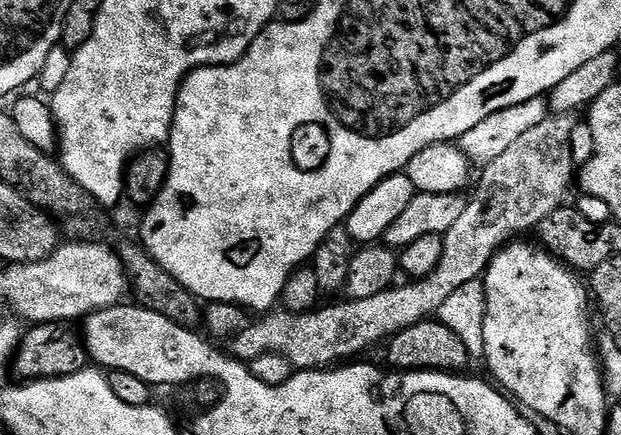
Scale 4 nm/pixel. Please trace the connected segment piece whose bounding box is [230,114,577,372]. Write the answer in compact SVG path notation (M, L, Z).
M549 114L545 120L538 122L538 126L534 126L526 134L522 134L522 138L518 138L518 142L513 142L511 146L508 147L506 151L500 157L494 158L494 162L483 165L482 171L484 172L480 176L480 185L476 188L476 193L470 196L468 200L468 205L466 210L462 210L462 215L454 222L454 226L450 226L450 230L446 230L442 237L442 259L439 260L438 266L430 273L426 278L421 280L412 280L411 282L404 282L404 284L399 288L399 286L393 286L387 288L382 294L374 294L374 298L362 298L361 300L349 300L347 298L341 299L341 304L328 304L325 303L323 306L317 307L311 312L294 313L287 310L272 310L267 314L261 315L259 317L260 324L256 322L249 323L246 330L242 330L239 334L230 341L230 352L231 355L235 356L237 360L243 360L245 362L251 362L262 358L263 356L281 356L286 358L290 363L292 363L293 369L303 370L306 372L312 372L315 368L331 368L333 366L339 365L341 362L351 361L359 352L364 352L367 348L372 348L375 344L383 345L394 334L398 334L402 330L406 330L410 326L414 326L418 322L435 317L440 311L442 302L446 302L446 298L450 298L450 294L456 293L462 286L466 286L466 282L474 282L475 280L481 279L484 273L488 270L488 263L492 261L493 256L500 251L501 248L505 247L509 242L515 241L523 232L528 232L531 230L539 229L541 222L546 218L550 218L550 214L554 214L554 210L565 207L566 201L564 200L568 196L568 187L573 187L574 184L574 165L572 159L570 158L570 134L574 134L574 126L577 121L573 119L571 115L568 114Z

